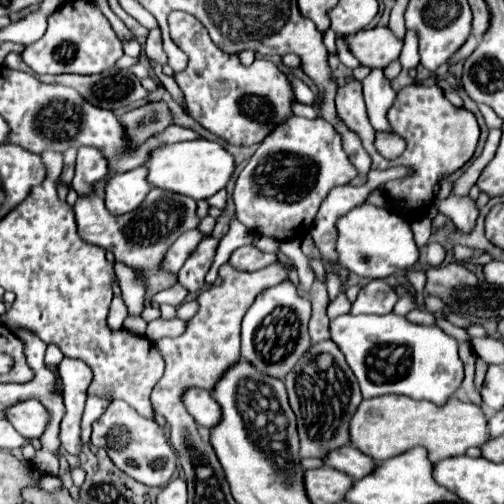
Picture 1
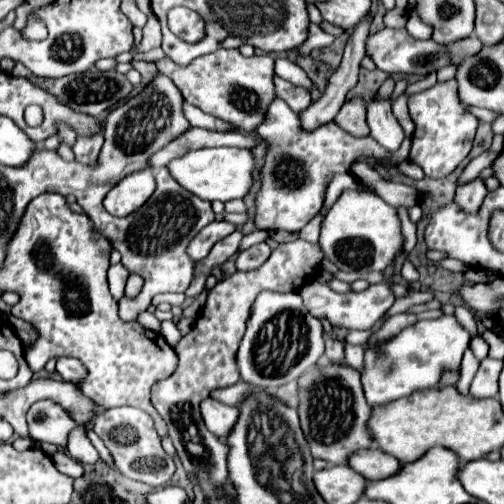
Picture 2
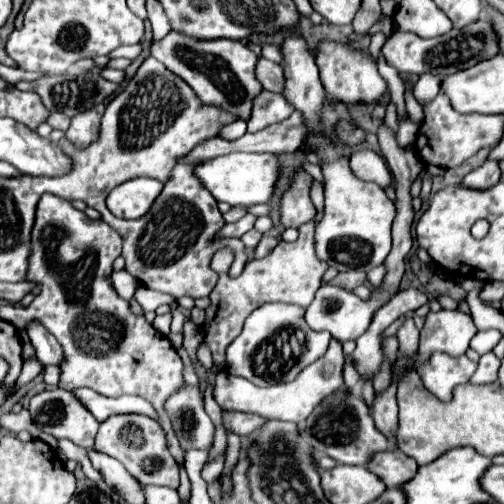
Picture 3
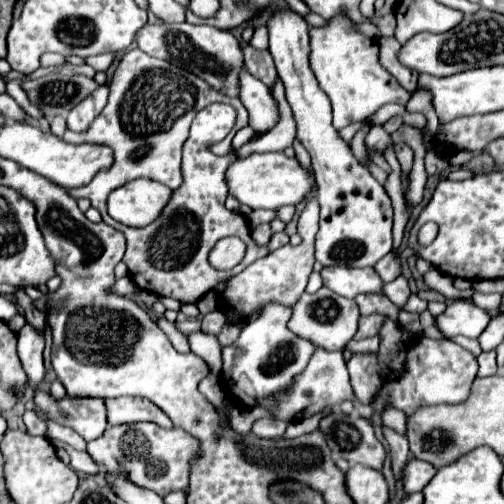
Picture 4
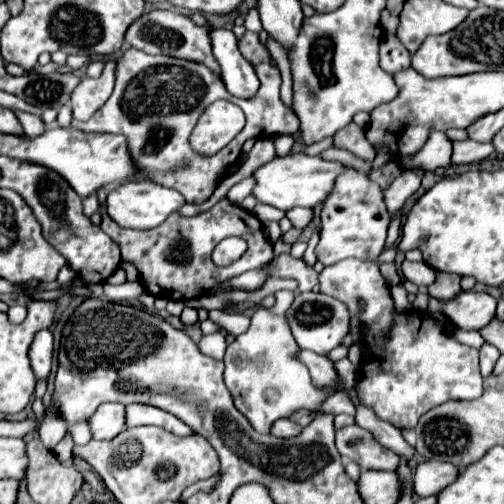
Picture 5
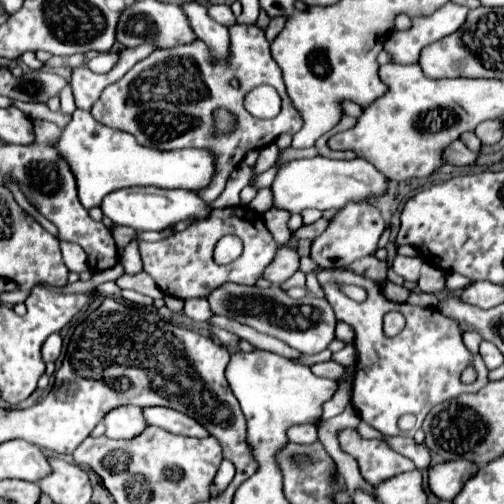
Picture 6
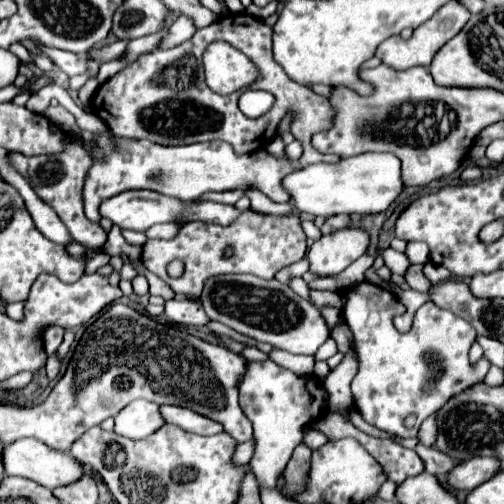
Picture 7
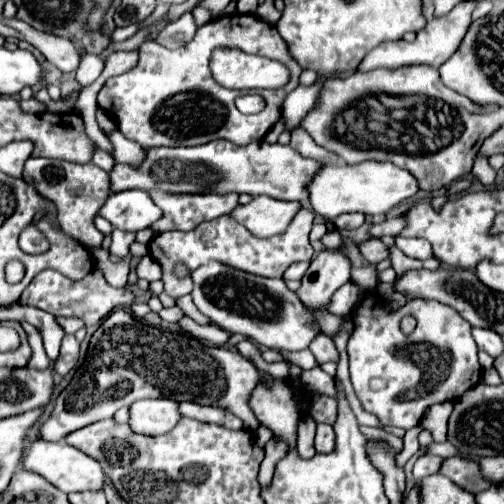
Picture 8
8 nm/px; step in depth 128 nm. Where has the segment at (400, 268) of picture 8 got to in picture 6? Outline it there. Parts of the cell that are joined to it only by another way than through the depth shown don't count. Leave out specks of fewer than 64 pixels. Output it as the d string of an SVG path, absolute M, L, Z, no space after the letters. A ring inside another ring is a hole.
M424 264L422 272L420 272L420 280L418 286L422 292L430 292L430 294L440 294L446 290L446 272L440 268L432 268L432 264Z

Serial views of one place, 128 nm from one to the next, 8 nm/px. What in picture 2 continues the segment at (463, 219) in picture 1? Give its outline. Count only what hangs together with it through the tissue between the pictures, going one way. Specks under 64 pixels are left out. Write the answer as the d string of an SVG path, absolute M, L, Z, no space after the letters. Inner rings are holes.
M472 180L468 184L462 184L458 186L456 194L454 194L454 202L468 214L476 214L482 200L486 196L486 188L484 188L484 182L482 180Z

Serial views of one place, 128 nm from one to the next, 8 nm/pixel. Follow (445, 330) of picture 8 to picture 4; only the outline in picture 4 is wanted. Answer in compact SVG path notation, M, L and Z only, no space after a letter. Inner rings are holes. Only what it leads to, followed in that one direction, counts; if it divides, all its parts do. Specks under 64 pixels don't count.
M330 266L322 270L324 286L344 298L356 298L362 292L382 292L382 280L374 268ZM420 338L408 348L408 358L404 364L404 374L394 380L386 382L378 396L374 396L372 406L382 412L384 400L390 400L392 406L404 410L406 414L414 412L420 406L432 406L432 404L458 404L466 400L470 386L476 378L478 372L478 362L476 358L458 346L452 340L430 340L430 338Z

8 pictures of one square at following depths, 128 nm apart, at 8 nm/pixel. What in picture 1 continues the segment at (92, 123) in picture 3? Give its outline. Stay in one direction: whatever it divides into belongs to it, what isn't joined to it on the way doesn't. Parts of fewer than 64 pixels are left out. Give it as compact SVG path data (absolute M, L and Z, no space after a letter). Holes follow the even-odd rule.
M80 148L76 160L76 176L72 180L72 188L76 190L76 194L92 194L94 186L108 174L106 166L106 158L98 148Z

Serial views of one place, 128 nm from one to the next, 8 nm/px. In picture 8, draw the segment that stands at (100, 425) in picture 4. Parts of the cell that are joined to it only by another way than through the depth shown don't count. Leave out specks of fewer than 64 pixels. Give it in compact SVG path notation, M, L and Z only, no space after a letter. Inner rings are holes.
M168 398L138 400L130 406L128 426L142 436L160 436L176 426L180 420L178 404Z

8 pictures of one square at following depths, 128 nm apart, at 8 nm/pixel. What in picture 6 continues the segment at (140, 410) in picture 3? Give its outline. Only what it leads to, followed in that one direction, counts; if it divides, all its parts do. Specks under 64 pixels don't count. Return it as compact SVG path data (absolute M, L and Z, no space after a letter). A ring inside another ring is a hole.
M144 408L144 420L148 420L148 424L152 426L160 426L172 434L180 434L180 436L196 436L196 438L204 438L208 436L208 432L190 416L172 410L172 408Z

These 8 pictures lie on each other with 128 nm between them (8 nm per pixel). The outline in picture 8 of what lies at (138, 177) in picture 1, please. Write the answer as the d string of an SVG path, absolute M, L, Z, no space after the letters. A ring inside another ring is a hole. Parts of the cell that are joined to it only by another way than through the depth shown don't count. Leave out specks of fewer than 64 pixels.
M124 190L110 194L98 214L114 228L128 232L150 228L156 220L160 220L160 208L152 204L150 194L144 190ZM256 196L246 206L238 204L228 216L246 226L254 236L276 236L286 230L298 210L298 202L280 202L270 196Z

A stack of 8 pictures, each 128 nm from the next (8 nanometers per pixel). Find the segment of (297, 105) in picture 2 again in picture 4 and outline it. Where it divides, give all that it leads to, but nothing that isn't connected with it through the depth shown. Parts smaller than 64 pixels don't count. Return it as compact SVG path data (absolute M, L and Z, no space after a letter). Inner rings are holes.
M246 46L244 48L244 64L246 64L246 70L252 74L252 76L256 76L260 82L264 82L266 86L274 86L276 84L276 80L278 80L278 74L276 74L276 68L274 68L274 60L270 58L270 54L268 54L268 58L266 58L266 52L264 50L256 50L256 48L252 48L252 46Z

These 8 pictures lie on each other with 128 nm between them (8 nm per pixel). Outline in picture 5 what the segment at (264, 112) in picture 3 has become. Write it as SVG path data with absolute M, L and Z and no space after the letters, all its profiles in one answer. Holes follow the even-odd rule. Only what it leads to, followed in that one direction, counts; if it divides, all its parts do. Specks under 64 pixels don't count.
M212 30L212 52L222 68L222 80L226 90L236 98L256 96L260 82L252 64L240 54L234 32L230 30Z

